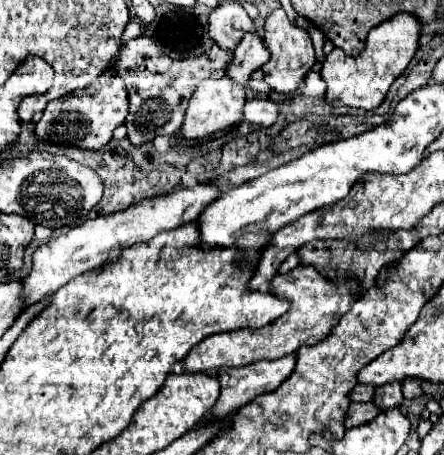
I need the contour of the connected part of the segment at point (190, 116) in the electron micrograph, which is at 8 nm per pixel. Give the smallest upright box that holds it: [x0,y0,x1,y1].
[180,77,246,139]

